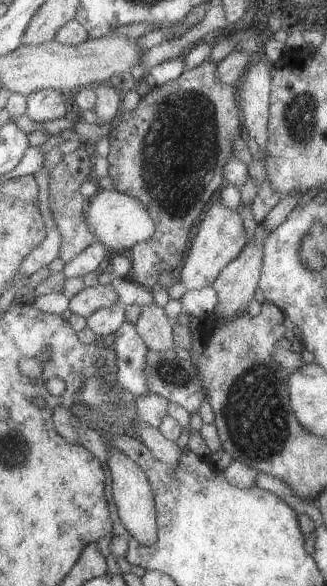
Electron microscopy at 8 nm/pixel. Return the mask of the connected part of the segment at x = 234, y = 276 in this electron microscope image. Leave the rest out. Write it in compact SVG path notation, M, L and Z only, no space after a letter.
M258 224L251 239L247 239L242 251L225 268L221 269L218 277L211 285L217 293L217 307L212 310L217 316L217 321L226 317L246 313L248 303L254 298L254 292L259 282L263 260L263 245L266 232L262 232L262 224Z

